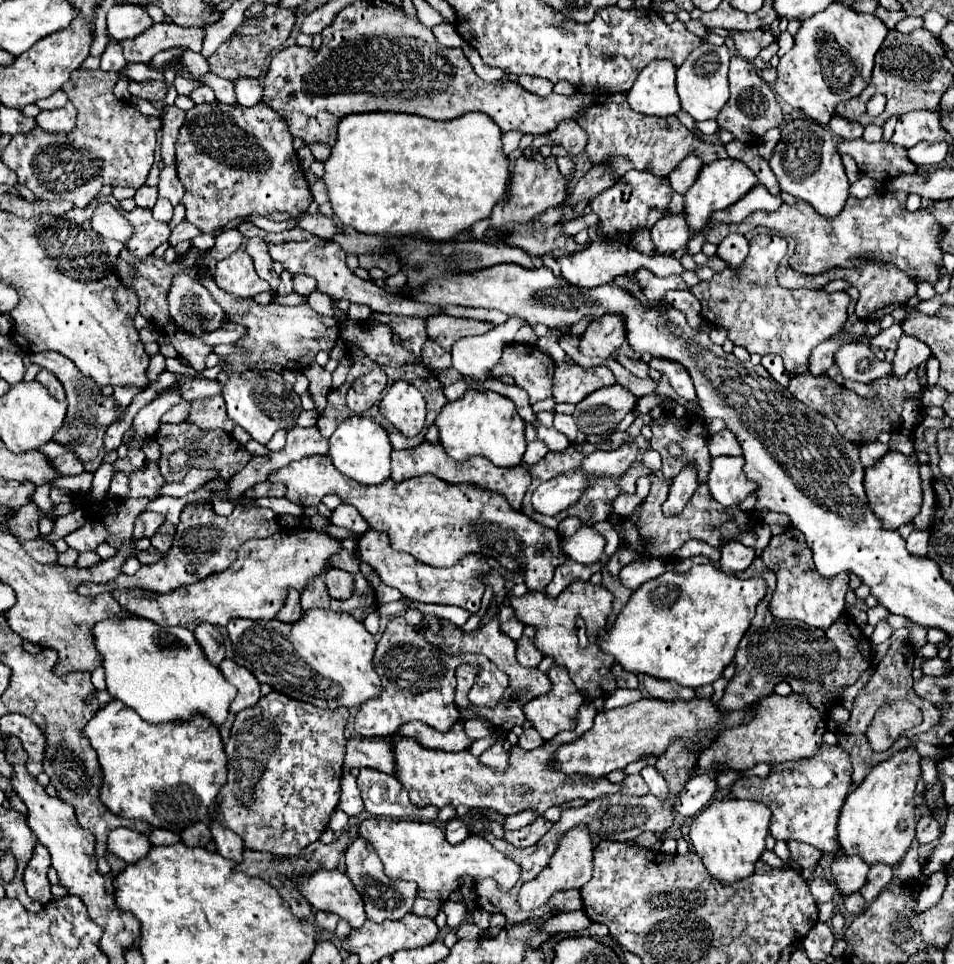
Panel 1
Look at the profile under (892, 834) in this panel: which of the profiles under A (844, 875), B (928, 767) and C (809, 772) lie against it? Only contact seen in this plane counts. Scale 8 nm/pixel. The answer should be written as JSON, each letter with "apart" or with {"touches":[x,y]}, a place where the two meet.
{"A":{"touches":[856,857]},"B":{"touches":[920,766]},"C":{"touches":[838,819]}}

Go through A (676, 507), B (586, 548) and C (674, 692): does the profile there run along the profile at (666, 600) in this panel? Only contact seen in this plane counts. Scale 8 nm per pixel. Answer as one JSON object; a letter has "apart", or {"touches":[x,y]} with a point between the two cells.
{"A":"apart","B":"apart","C":{"touches":[669,681]}}

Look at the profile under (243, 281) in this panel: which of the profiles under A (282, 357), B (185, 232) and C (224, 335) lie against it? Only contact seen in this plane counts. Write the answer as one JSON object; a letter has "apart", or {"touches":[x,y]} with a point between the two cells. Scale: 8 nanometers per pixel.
{"A":{"touches":[228,292]},"B":"apart","C":"apart"}

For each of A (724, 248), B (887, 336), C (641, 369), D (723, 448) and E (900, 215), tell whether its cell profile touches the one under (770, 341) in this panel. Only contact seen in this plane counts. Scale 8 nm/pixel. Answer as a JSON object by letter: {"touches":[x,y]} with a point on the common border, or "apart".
{"A":{"touches":[744,260]},"B":"apart","C":"apart","D":"apart","E":{"touches":[775,231]}}

